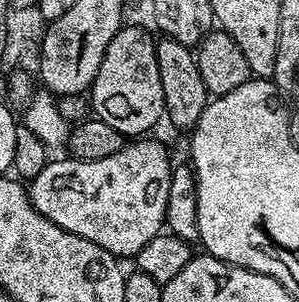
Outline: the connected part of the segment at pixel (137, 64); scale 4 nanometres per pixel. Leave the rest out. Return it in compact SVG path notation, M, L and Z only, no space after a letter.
M121 25L120 31L116 33L114 40L110 40L110 44L102 56L102 64L98 68L90 87L90 95L92 94L91 113L106 124L110 124L110 128L114 128L122 135L144 136L152 132L152 129L159 124L160 118L162 122L165 117L162 76L160 75L158 56L156 55L157 39L155 37L151 38L140 26L128 25Z

